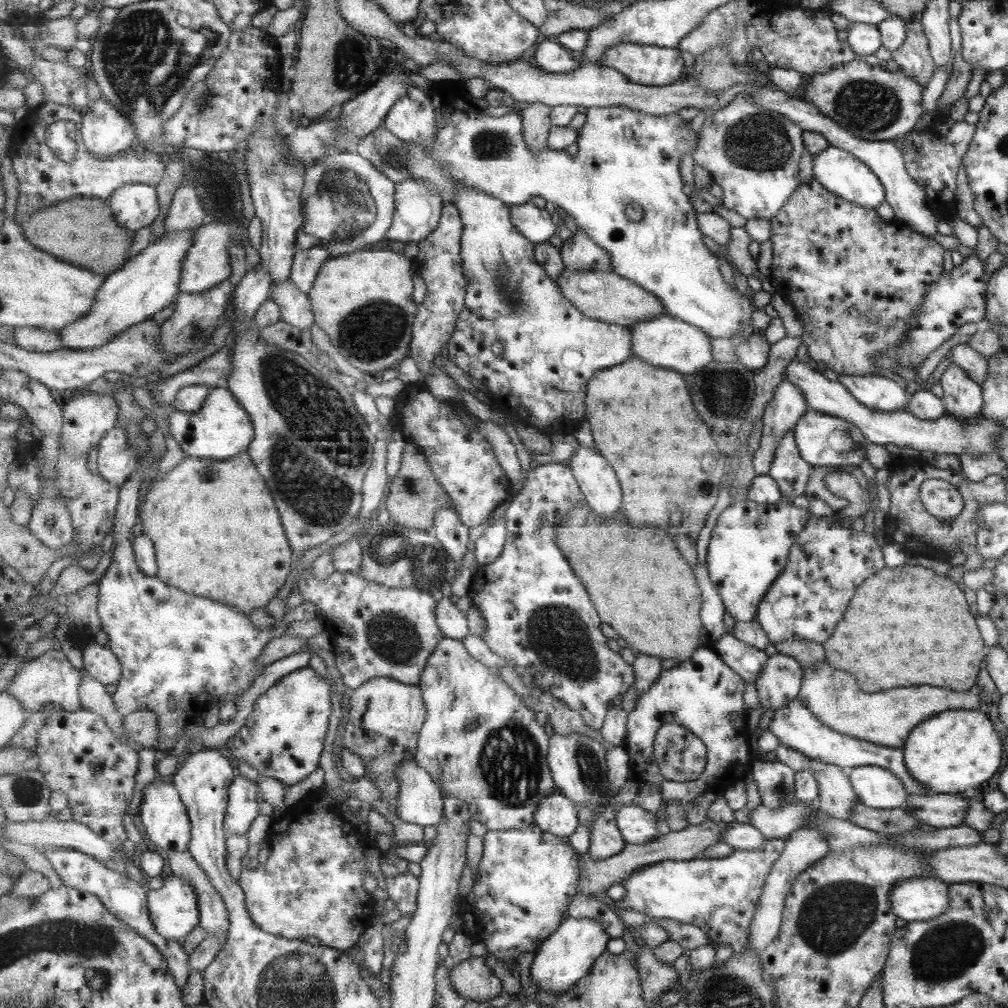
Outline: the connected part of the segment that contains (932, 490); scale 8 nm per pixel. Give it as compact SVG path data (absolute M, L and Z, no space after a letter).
M927 478L921 483L919 500L931 515L943 520L955 519L963 500L959 490L942 479Z

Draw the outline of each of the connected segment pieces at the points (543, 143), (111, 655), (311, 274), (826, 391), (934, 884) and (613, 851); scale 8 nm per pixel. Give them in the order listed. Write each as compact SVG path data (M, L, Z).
M530 104L521 116L524 119L524 138L531 152L541 152L549 148L549 136L552 127L553 107L547 104Z
M93 643L82 651L83 670L91 673L103 685L120 684L124 668L113 649Z
M325 244L321 247L298 249L294 256L290 279L299 287L301 292L309 295L321 269L330 258L333 258L331 247Z
M796 358L787 363L782 378L792 382L797 390L800 390L807 407L815 412L828 413L849 421L860 429L867 441L879 444L879 446L894 444L913 448L919 452L928 450L937 454L954 454L955 456L961 453L973 453L974 455L995 453L992 438L1003 428L1001 423L984 417L981 417L977 423L963 425L951 416L943 415L933 420L921 420L906 410L886 413L874 411L872 408L869 409L859 404L839 381L827 379L821 372L811 369L809 365Z
M931 876L900 880L888 892L891 911L906 923L932 919L947 911L948 886Z
M605 809L604 814L594 822L590 835L590 851L587 853L593 860L605 860L619 854L626 847L616 821L617 809Z

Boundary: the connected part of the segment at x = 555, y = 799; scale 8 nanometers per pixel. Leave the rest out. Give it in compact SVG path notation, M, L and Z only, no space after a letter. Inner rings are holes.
M556 786L555 791L540 802L535 823L544 832L571 838L580 827L579 805Z

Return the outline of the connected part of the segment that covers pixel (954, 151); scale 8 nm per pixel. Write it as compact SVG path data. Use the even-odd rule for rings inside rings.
M937 114L923 131L911 131L903 139L901 154L907 174L924 190L926 204L937 218L946 219L955 212L955 174L975 132L976 127L971 124L954 122L947 115Z

